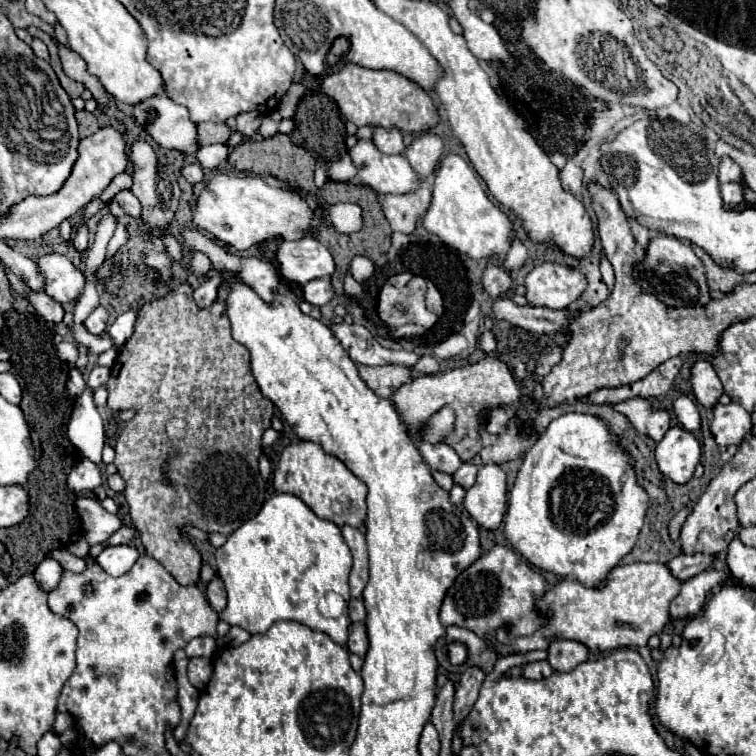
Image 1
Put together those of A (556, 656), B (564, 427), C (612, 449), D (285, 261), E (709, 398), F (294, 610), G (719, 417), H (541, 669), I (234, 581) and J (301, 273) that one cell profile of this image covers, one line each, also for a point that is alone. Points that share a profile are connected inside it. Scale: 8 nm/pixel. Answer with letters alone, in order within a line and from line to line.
A
B C
D J
E
F I
G
H

